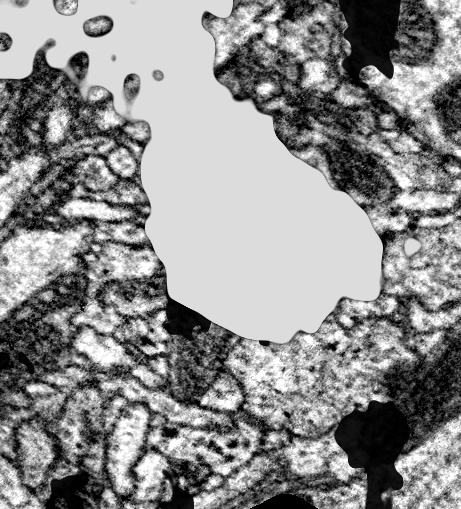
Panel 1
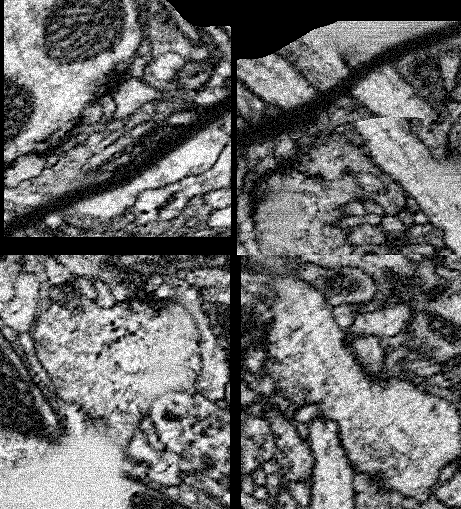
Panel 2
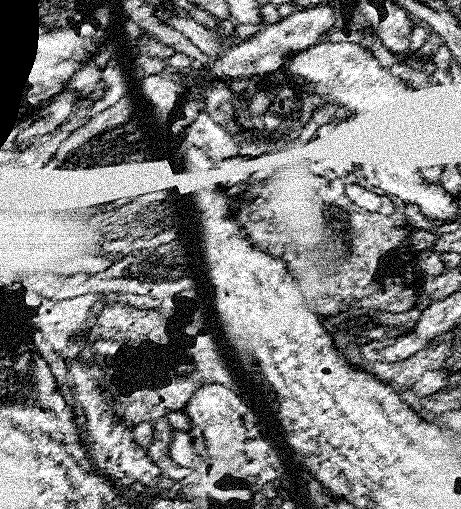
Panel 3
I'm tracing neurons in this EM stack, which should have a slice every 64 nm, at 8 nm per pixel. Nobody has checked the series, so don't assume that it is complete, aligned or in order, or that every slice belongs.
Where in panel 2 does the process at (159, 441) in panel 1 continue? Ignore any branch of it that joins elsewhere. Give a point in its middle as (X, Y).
(220, 444)

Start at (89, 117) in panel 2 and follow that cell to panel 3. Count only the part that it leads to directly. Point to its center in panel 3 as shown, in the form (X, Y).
(84, 81)

